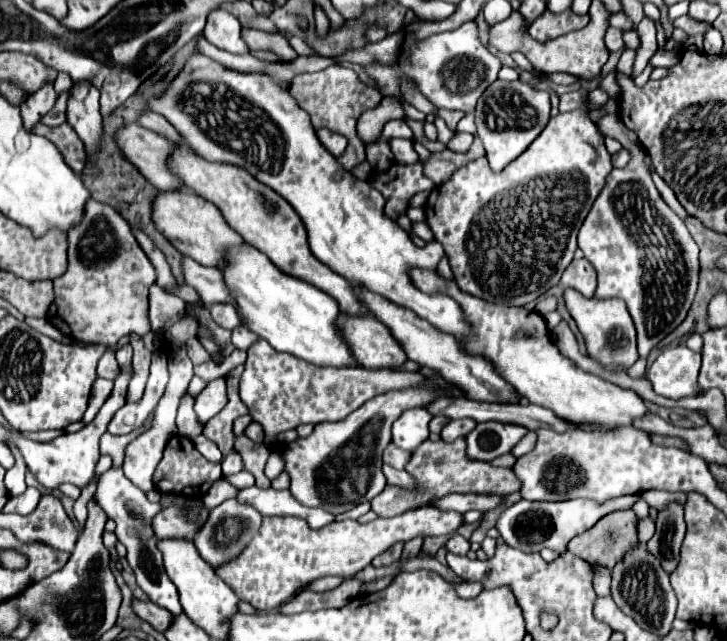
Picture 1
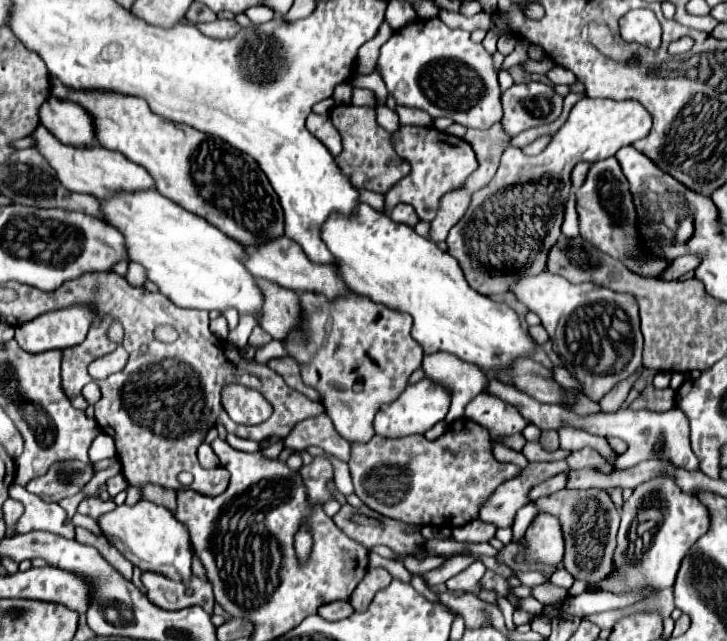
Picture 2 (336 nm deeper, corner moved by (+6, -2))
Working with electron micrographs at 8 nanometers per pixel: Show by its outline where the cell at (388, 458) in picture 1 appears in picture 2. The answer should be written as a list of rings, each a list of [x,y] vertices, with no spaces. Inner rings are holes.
[[[299,294],[299,298],[305,318],[299,332],[295,332],[291,340],[285,340],[285,348],[301,364],[303,382],[319,390],[327,416],[333,420],[337,432],[349,442],[367,444],[375,436],[373,418],[377,414],[377,408],[393,400],[397,392],[403,392],[411,372],[421,366],[423,352],[417,340],[413,340],[411,336],[413,320],[409,320],[409,316],[401,316],[399,312],[389,312],[389,308],[381,308],[381,304],[373,304],[359,294],[353,294],[353,300],[341,300],[337,308],[321,304],[317,296]]]

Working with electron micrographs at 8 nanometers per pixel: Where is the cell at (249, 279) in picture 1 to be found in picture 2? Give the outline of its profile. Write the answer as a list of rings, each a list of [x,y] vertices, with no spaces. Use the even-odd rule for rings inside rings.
[[[157,190],[153,192],[131,192],[121,196],[113,196],[113,200],[101,200],[101,208],[105,212],[107,224],[119,228],[129,244],[129,258],[139,262],[147,268],[149,280],[159,286],[159,290],[171,298],[181,308],[195,308],[195,310],[217,310],[225,312],[235,308],[239,316],[253,316],[257,322],[263,316],[263,294],[255,280],[255,276],[247,270],[243,260],[247,258],[243,248],[229,236],[225,236],[219,228],[211,226],[207,220],[183,210],[175,202],[161,196]]]

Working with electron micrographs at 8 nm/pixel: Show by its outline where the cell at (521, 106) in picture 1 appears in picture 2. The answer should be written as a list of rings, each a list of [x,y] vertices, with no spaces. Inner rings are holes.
[[[543,82],[515,84],[501,94],[503,104],[503,130],[509,136],[517,136],[523,130],[551,124],[559,118],[563,98]]]

